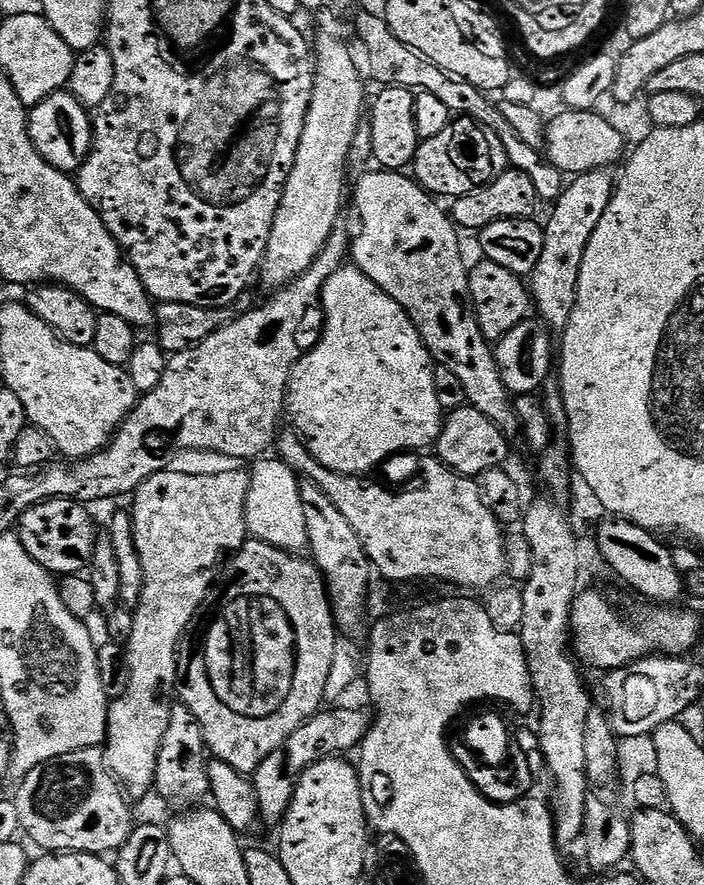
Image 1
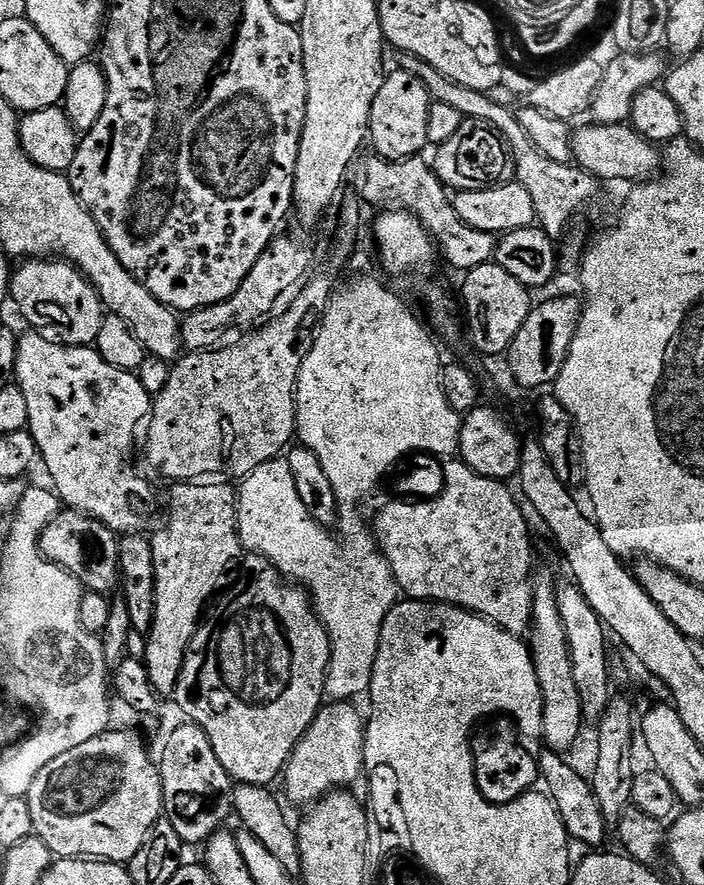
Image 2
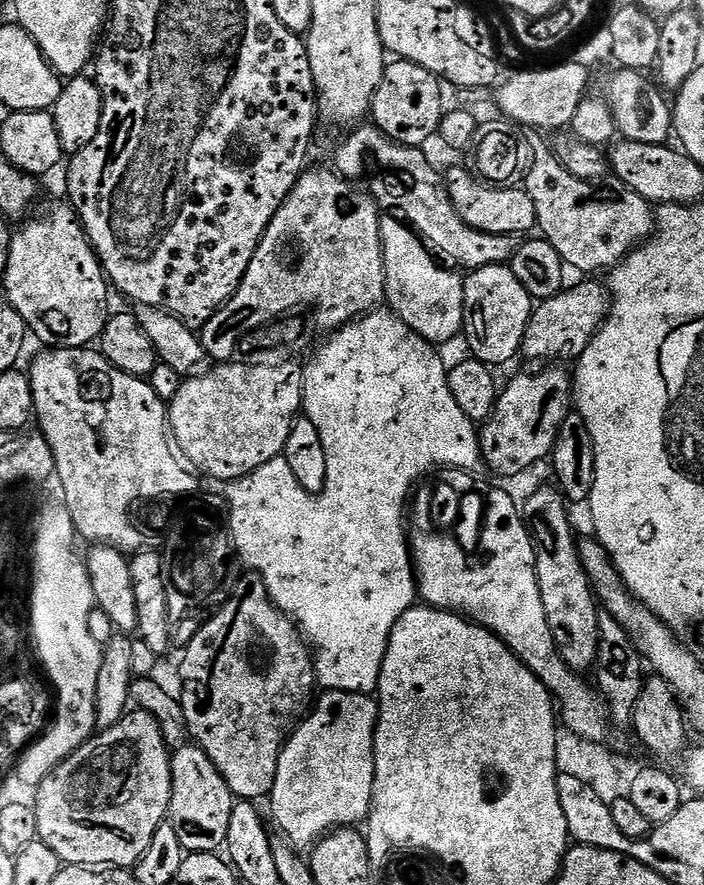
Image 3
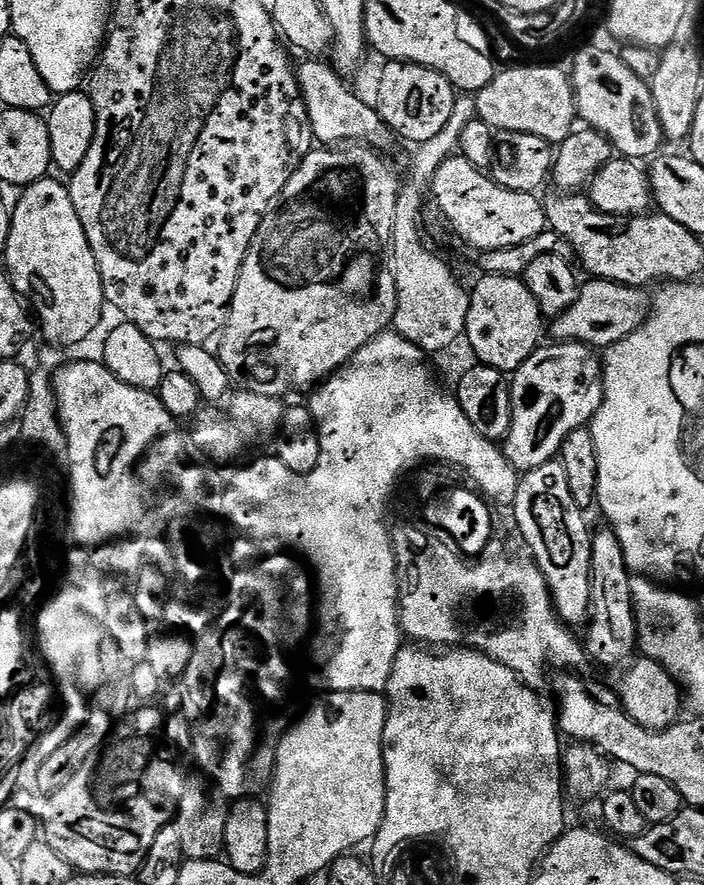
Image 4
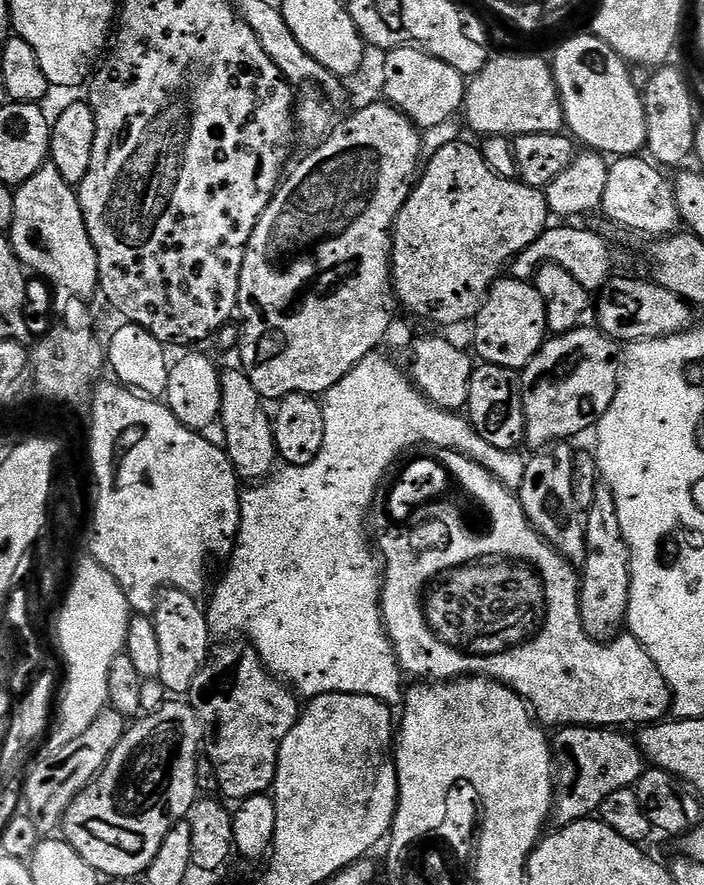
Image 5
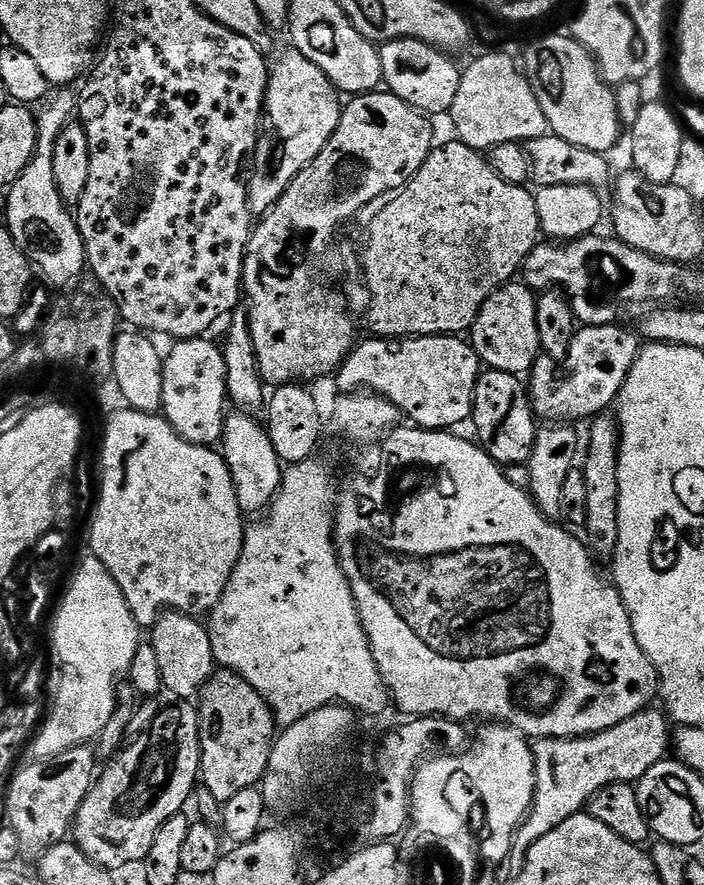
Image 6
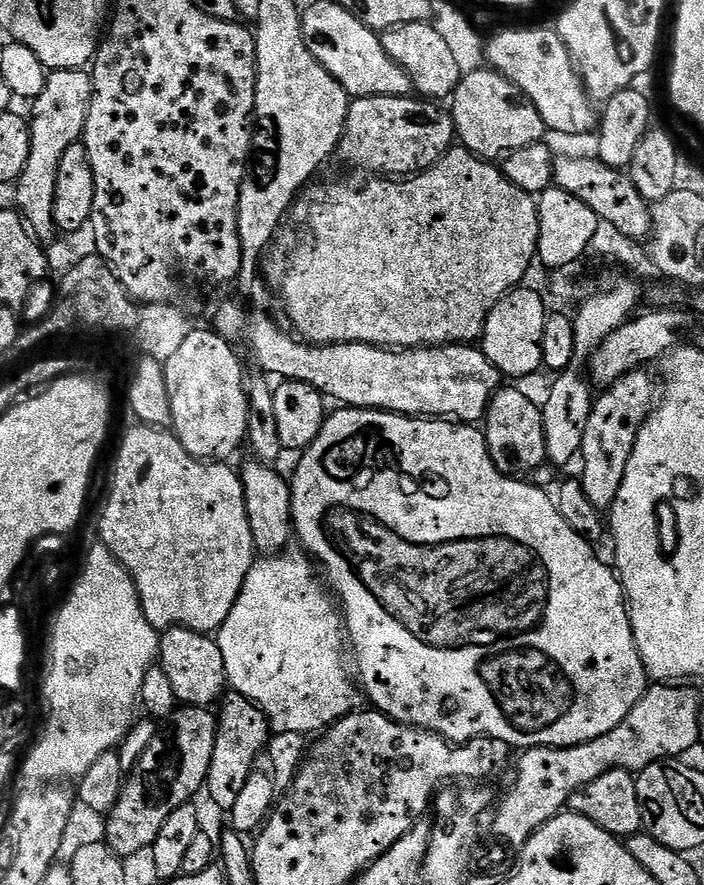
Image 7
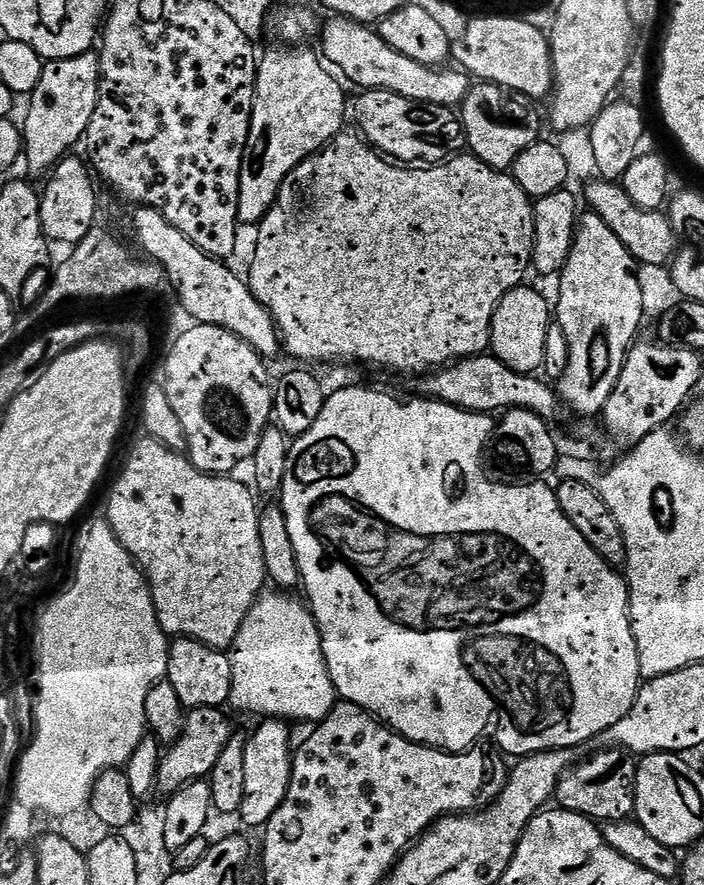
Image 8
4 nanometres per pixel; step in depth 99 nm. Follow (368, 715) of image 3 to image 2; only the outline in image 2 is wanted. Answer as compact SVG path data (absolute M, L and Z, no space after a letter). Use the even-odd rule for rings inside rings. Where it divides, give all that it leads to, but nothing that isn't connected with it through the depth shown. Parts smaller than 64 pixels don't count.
M328 702L292 751L282 773L282 785L296 804L311 806L322 796L347 789L364 772L366 720L352 702Z

